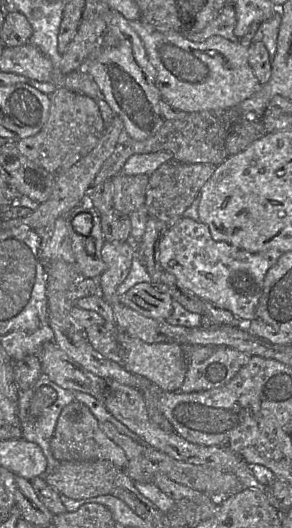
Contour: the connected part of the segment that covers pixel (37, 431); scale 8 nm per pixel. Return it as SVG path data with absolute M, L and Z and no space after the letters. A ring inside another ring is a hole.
M44 374L39 377L32 388L19 390L18 418L21 422L22 439L38 444L47 459L47 469L40 476L42 479L45 479L46 476L54 471L60 464L60 461L58 461L51 452L50 442L62 409L76 400L72 392L72 390L64 389L51 381ZM43 385L53 387L57 393L57 398L55 402L45 408L38 417L31 417L29 415L30 401L35 391Z

